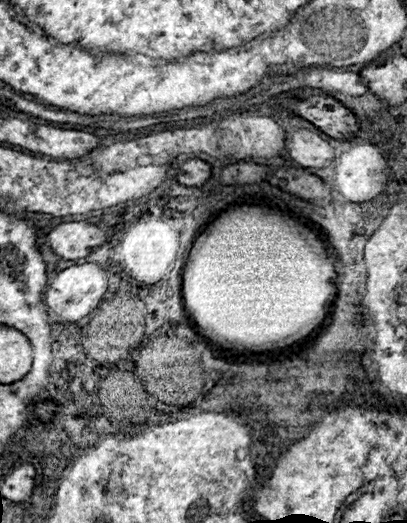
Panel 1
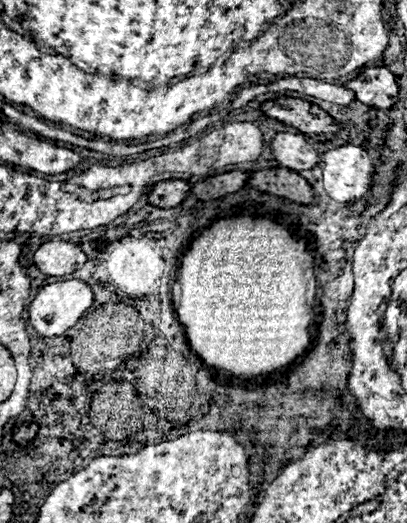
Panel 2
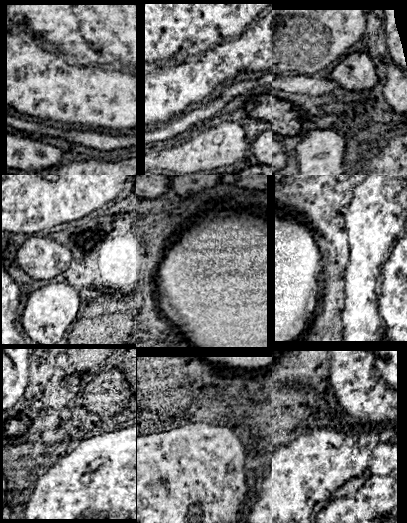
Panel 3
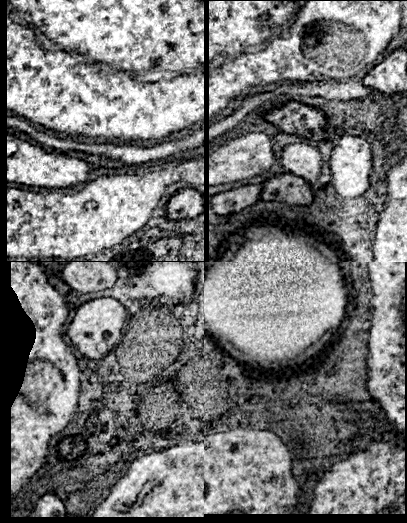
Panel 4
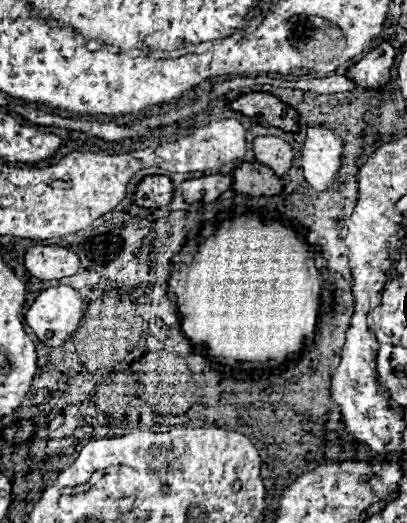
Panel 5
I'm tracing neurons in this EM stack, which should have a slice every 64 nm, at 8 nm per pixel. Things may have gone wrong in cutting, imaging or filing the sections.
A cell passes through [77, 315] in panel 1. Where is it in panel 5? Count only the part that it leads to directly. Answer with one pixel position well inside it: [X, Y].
[56, 314]

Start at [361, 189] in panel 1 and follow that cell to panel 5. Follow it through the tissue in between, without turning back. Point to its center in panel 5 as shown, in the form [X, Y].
[322, 150]

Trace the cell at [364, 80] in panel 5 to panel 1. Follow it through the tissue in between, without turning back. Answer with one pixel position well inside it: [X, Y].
[393, 83]

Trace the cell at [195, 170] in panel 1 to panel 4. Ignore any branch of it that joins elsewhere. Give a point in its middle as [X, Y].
[186, 204]

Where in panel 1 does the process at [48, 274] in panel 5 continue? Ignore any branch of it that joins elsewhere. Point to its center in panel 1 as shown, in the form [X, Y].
[75, 241]

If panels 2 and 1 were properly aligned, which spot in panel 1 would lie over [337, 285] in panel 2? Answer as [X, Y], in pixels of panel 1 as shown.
[350, 272]

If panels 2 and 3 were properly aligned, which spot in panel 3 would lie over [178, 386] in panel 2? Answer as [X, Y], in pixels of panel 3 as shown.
[170, 382]

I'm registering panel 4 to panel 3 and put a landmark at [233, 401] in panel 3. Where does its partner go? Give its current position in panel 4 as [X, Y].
[268, 405]

